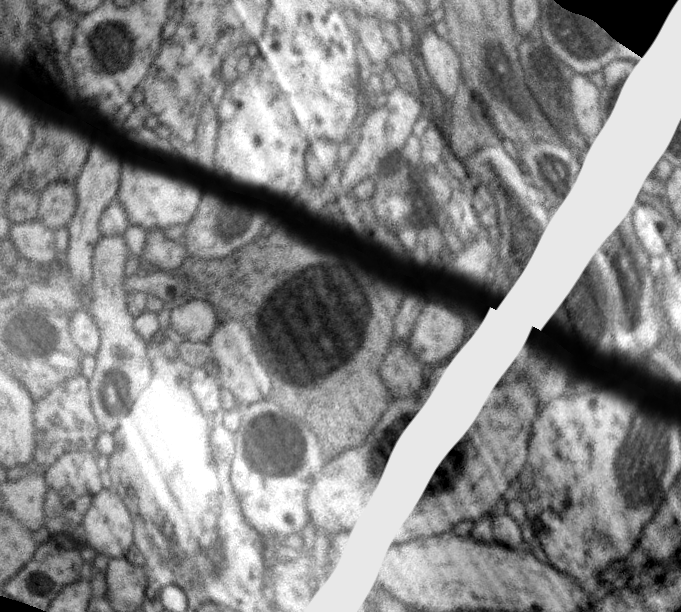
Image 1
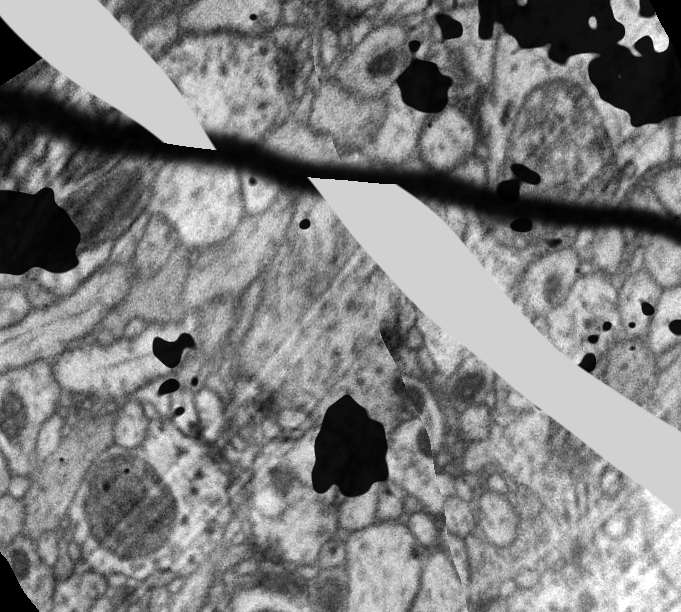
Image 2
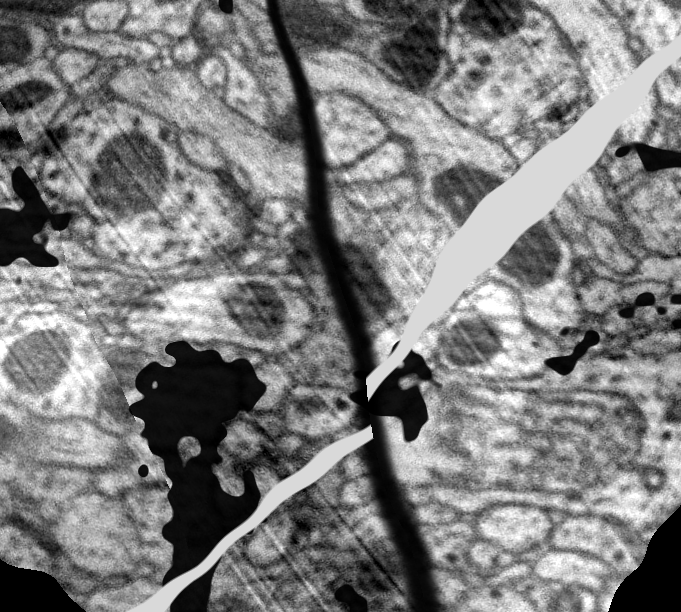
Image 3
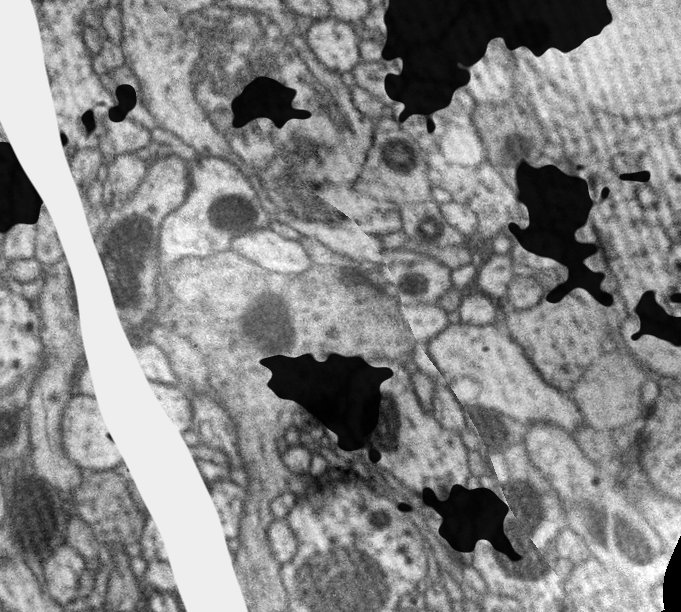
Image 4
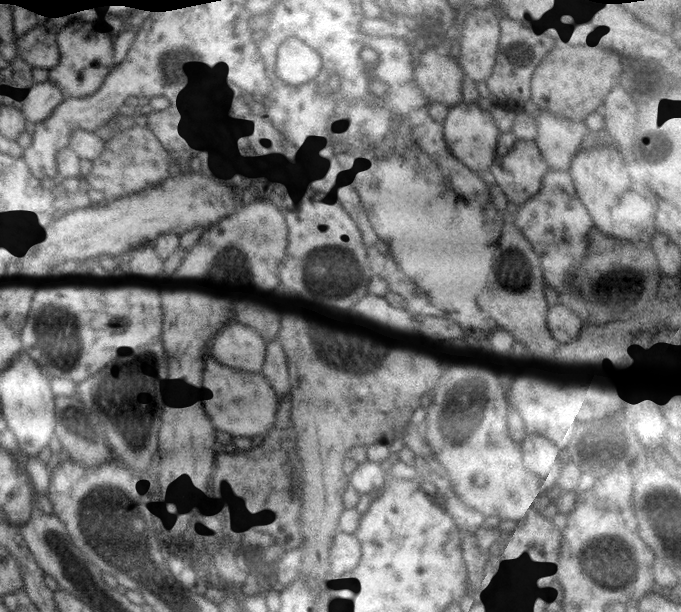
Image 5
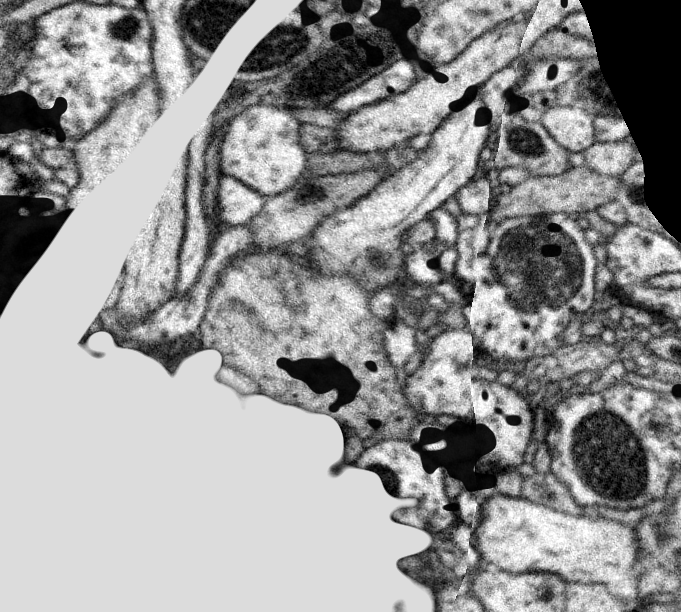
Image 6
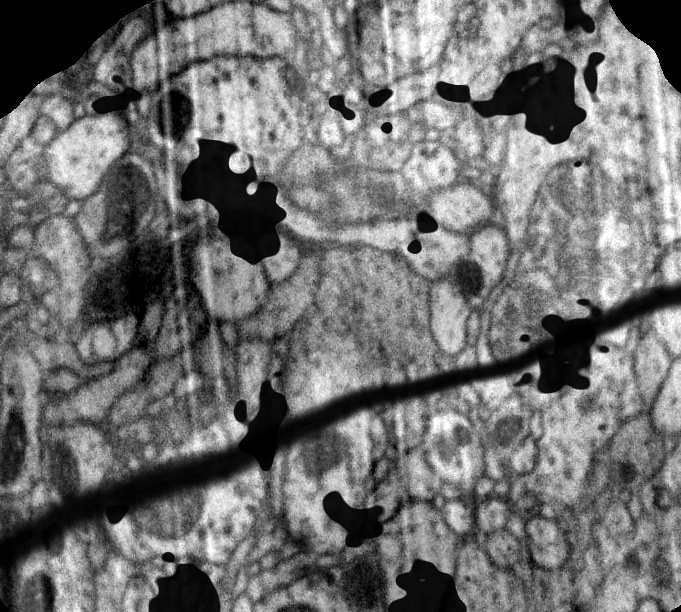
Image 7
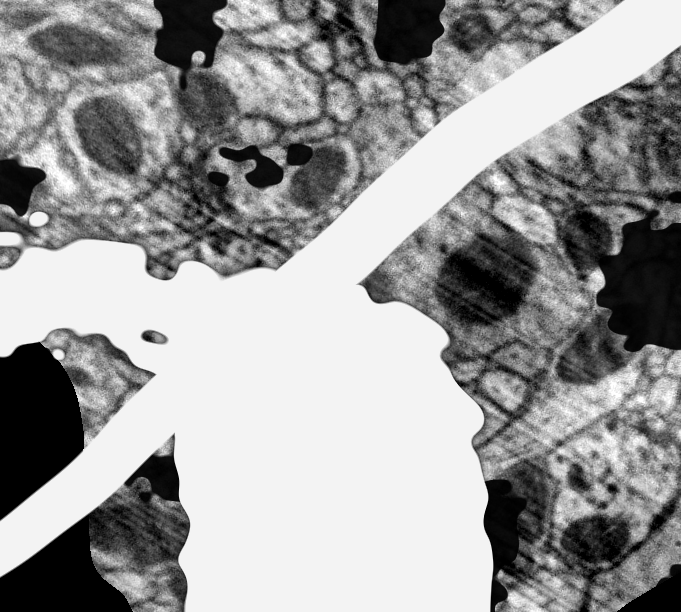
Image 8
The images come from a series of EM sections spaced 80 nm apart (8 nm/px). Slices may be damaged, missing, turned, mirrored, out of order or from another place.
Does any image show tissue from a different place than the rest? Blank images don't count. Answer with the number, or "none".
none

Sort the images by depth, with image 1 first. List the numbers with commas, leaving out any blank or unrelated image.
1, 5, 8, 3, 4, 7, 2, 6

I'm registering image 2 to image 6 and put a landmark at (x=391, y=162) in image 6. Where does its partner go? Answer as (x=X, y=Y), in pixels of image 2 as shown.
(x=137, y=316)

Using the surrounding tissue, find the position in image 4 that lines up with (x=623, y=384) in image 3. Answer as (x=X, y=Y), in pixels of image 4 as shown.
(x=186, y=94)

